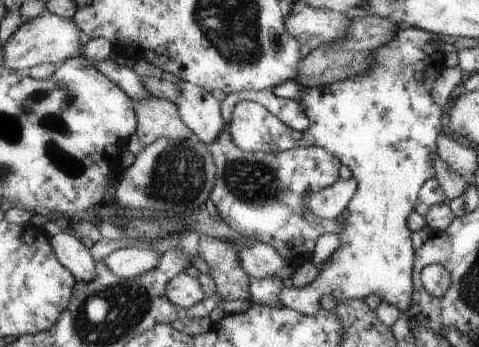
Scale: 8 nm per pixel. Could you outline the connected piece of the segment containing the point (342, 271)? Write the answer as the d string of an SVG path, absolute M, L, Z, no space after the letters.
M404 26L392 42L370 52L372 62L367 73L360 73L351 79L320 88L304 88L304 94L298 102L310 121L310 128L303 133L288 128L257 102L242 100L235 106L229 131L232 141L240 150L279 153L296 147L322 147L347 166L351 170L352 178L358 183L357 192L344 212L345 227L338 235L341 246L329 257L313 282L305 287L283 288L282 296L279 296L283 307L298 309L309 316L318 312L321 308L320 300L326 294L331 294L336 299L363 300L368 295L375 294L383 305L388 303L400 309L401 316L412 306L415 290L413 272L417 256L407 220L416 212L423 184L436 176L433 156L438 152L437 138L441 132L441 116L445 114L431 99L433 78L429 76L442 73L443 54L440 49L444 44L437 36Z

